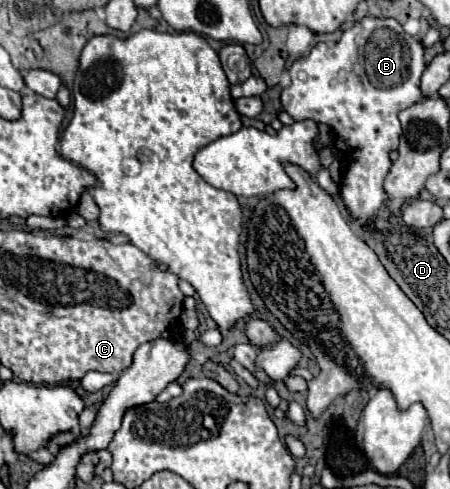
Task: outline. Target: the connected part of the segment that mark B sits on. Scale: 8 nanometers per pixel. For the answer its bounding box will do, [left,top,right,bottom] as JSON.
[281,16,425,228]

